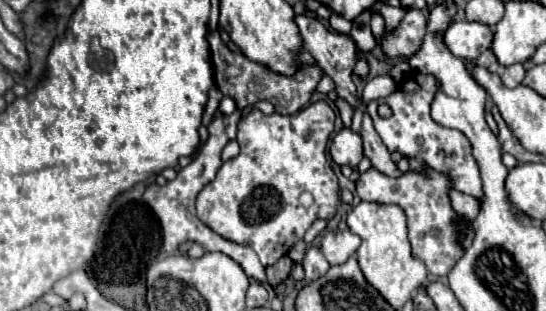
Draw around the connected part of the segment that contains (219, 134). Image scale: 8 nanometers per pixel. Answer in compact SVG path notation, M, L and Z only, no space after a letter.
M236 109L230 115L217 114L211 124L207 126L209 130L209 138L207 142L203 144L199 156L185 168L181 168L177 172L177 178L175 180L169 180L165 186L159 186L159 184L149 184L145 194L143 194L143 200L151 206L151 210L157 214L159 222L161 222L161 228L163 228L163 248L167 254L173 254L177 250L179 244L187 242L187 240L193 240L193 242L199 242L207 252L223 252L227 256L231 256L237 264L241 264L241 268L245 270L245 274L249 278L255 278L257 282L261 284L267 284L267 276L265 276L265 268L263 264L259 262L257 254L249 248L249 246L241 246L241 244L235 244L231 240L225 240L221 238L219 234L215 234L207 224L203 224L197 214L195 214L195 198L197 194L203 190L205 184L209 184L219 166L221 166L221 150L223 146L233 140L237 135L237 122L241 118L242 110Z

